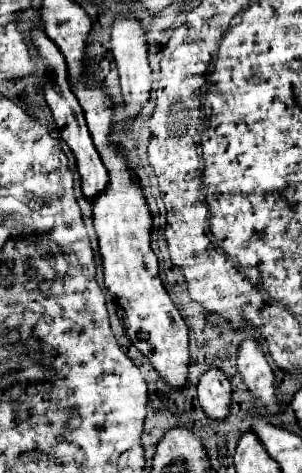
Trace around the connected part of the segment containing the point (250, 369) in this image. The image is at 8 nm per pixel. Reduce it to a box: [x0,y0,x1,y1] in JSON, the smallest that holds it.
[238,339,280,413]

